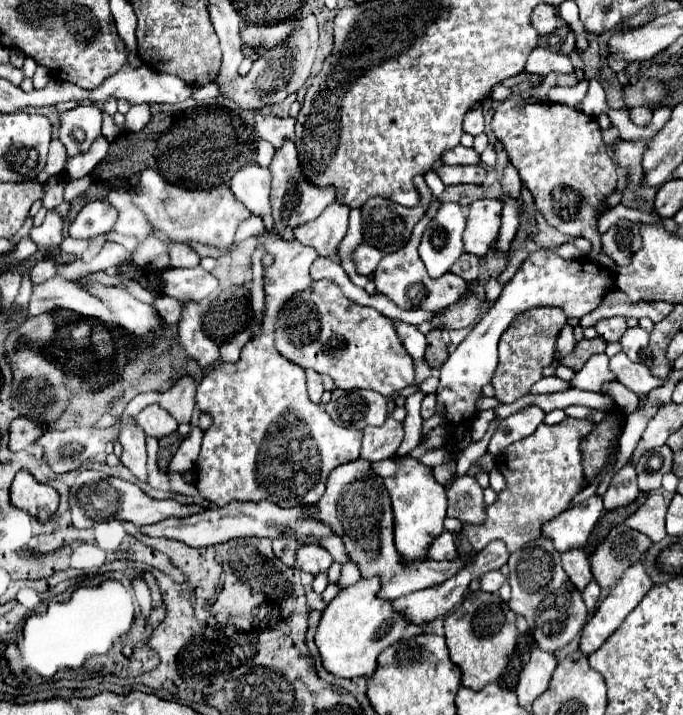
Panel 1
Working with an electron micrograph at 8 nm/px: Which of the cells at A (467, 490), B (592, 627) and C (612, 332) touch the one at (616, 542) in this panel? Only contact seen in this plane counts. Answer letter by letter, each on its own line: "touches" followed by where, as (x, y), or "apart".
A: apart
B: touches (624, 571)
C: apart

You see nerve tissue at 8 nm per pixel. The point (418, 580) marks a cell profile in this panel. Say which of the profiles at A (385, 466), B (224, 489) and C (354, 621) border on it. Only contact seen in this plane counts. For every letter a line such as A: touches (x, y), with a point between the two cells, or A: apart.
A: touches (373, 472)
B: touches (330, 473)
C: touches (380, 587)

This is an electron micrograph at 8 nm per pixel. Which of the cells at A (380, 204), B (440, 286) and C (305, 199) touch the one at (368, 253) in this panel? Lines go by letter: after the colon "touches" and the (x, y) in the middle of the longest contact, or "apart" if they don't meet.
A: touches (373, 246)
B: touches (378, 263)
C: apart

